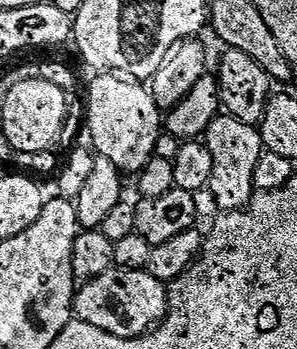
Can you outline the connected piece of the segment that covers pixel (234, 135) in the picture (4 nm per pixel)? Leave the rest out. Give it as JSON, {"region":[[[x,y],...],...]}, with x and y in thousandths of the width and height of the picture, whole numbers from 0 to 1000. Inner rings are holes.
{"region":[[[741,327],[697,364],[690,410],[704,441],[717,441],[717,499],[704,530],[704,553],[710,550],[714,567],[724,570],[724,585],[737,593],[734,605],[741,610],[801,607],[808,596],[828,596],[845,579],[845,564],[862,559],[859,490],[872,481],[872,456],[892,447],[882,375],[855,355],[828,355],[781,332]]]}

